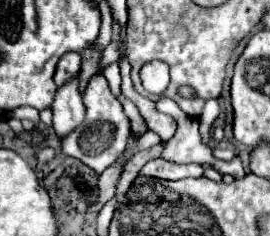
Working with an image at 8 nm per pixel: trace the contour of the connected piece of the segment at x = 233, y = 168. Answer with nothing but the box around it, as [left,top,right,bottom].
[214,156,246,178]

